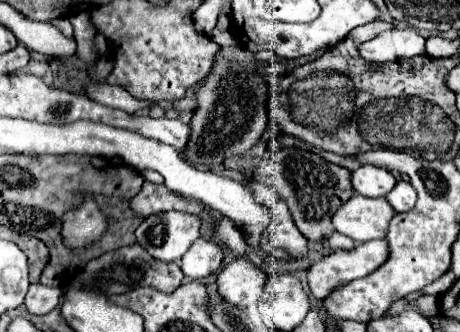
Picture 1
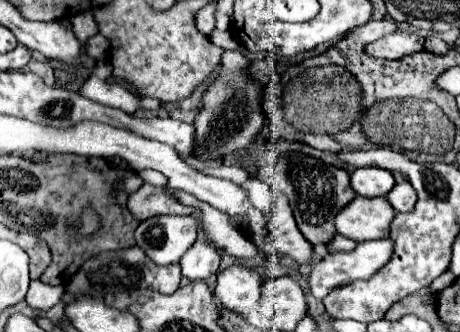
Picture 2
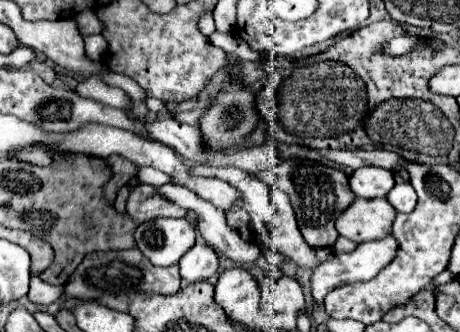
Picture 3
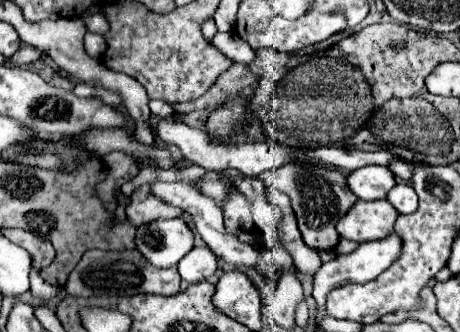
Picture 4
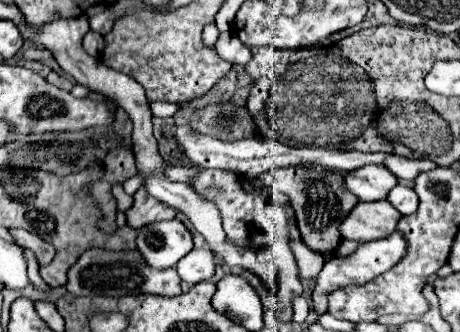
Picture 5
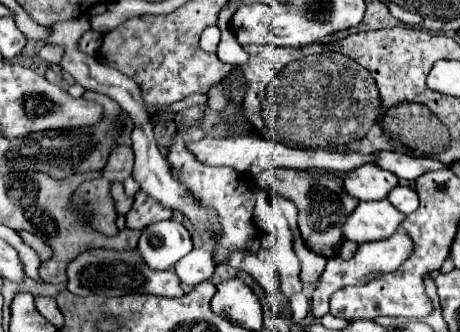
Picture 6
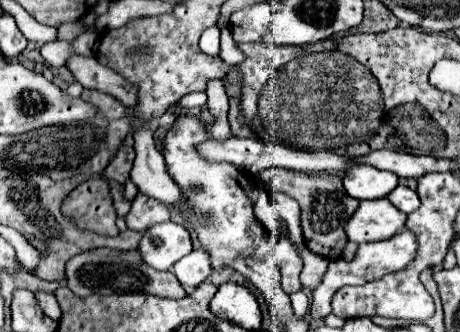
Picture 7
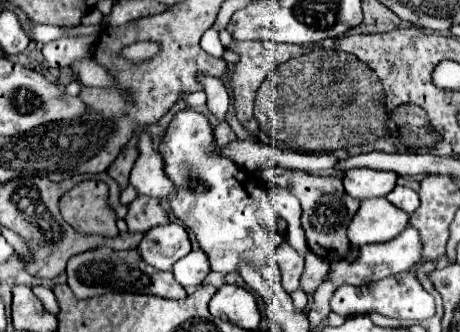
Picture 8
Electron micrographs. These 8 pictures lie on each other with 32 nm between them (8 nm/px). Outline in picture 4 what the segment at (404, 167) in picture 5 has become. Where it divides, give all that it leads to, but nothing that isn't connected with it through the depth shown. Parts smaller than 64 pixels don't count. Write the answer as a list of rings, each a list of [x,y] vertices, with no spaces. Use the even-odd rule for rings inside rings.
[[[396,158],[396,160],[392,160],[390,170],[392,170],[398,178],[402,178],[402,180],[410,180],[410,178],[412,178],[412,166],[414,166],[414,162],[406,162],[406,160],[402,160],[402,158]]]

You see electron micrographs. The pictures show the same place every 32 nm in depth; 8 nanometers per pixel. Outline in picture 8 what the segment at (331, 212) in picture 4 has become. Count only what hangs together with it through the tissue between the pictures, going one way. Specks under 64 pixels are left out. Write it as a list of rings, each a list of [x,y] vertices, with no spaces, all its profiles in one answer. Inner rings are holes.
[[[280,166],[268,168],[262,172],[262,182],[266,184],[276,184],[282,186],[286,190],[290,190],[302,204],[302,228],[306,234],[306,242],[308,248],[328,260],[328,262],[336,262],[342,260],[346,256],[348,250],[348,236],[346,236],[346,228],[348,222],[352,220],[352,216],[356,214],[360,200],[348,196],[342,188],[342,180],[338,176],[312,176],[308,172],[300,172],[300,170],[286,170]]]

